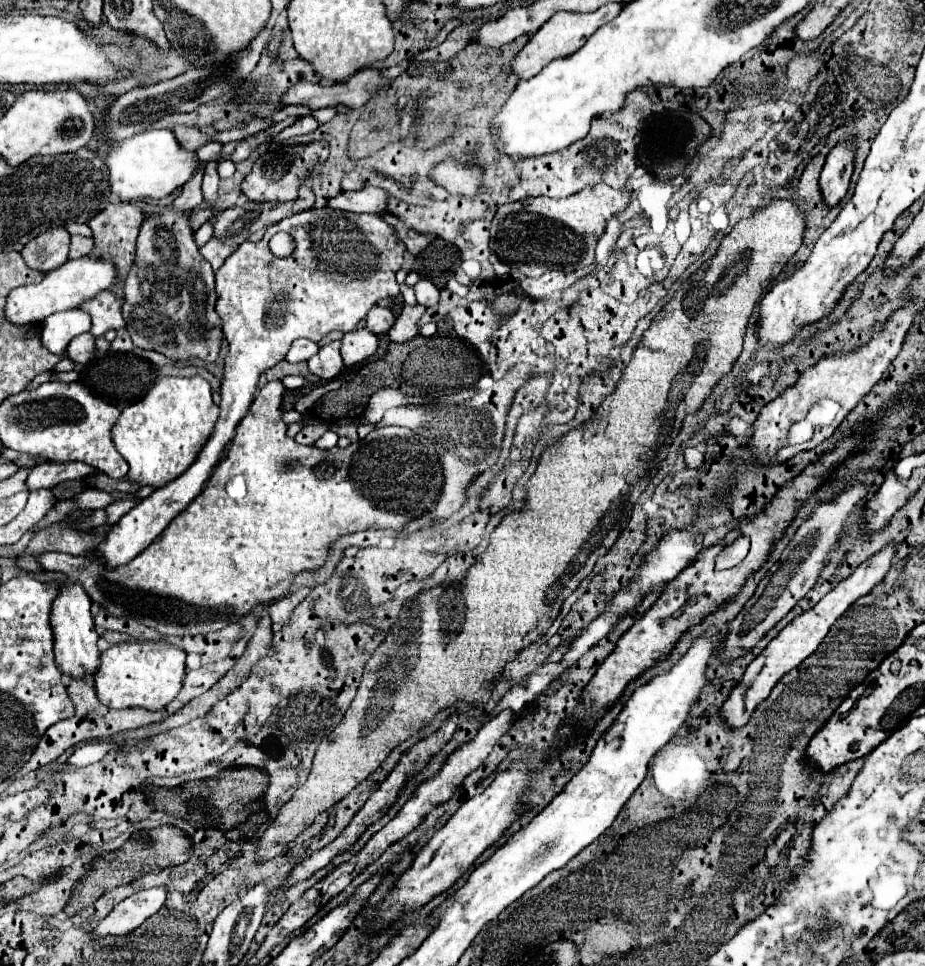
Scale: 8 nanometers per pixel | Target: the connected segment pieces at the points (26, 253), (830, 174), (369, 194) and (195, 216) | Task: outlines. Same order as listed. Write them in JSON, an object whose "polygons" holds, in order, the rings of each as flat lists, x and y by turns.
{"polygons":[[[56,228,30,240,24,246,22,256,30,268,50,272,68,260,68,244,70,234,66,232,66,228]],[[842,142,828,154,820,174,820,192,826,206,832,208,846,196,852,170,854,170,852,142]],[[368,186,356,192,340,192,338,196,328,200,328,206,358,214,384,214,388,208,388,200,390,194,386,190]],[[194,210,194,212,188,212,188,220,190,220,190,228,196,232,206,220,212,218,212,212,210,210]]]}

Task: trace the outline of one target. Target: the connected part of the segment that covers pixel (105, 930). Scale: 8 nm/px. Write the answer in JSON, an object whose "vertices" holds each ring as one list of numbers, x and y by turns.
{"vertices":[[160,886,132,894,130,898,116,904,102,922,98,922,98,926,88,934,88,940,94,942,106,936,126,936,134,932,142,922,162,908,168,892,170,890,166,886]]}

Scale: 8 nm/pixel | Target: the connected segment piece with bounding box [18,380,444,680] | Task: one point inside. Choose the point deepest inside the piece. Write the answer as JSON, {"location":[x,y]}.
{"location":[234,547]}

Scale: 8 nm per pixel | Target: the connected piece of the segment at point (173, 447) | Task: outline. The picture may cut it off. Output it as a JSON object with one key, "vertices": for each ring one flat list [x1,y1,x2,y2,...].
{"vertices":[[160,376,150,392,136,404,126,406,112,428,116,450,130,464,128,482,160,488,176,480,196,460,208,442,220,408,212,402,210,384,202,376]]}

